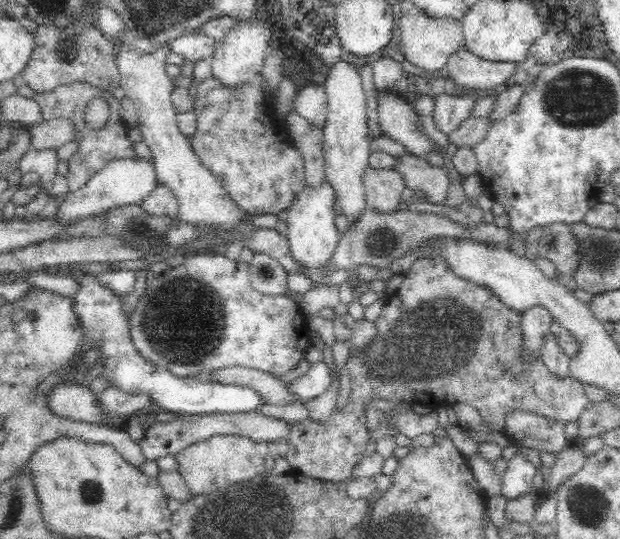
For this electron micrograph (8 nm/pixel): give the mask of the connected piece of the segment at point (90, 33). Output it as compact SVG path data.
M37 26L33 34L34 48L22 79L35 93L50 92L56 87L72 83L88 83L111 92L119 85L119 71L113 60L112 45L100 35L96 27L68 27L63 31L50 26Z

